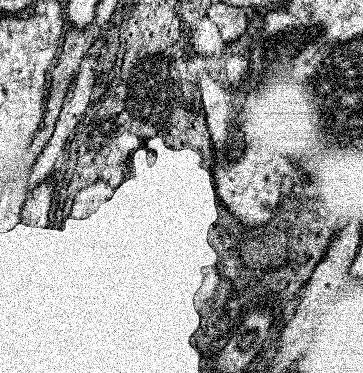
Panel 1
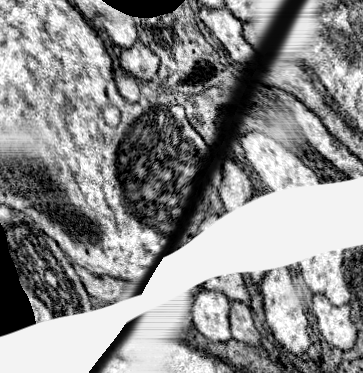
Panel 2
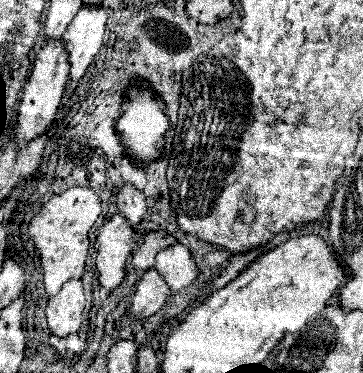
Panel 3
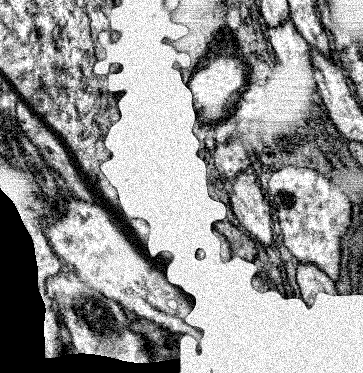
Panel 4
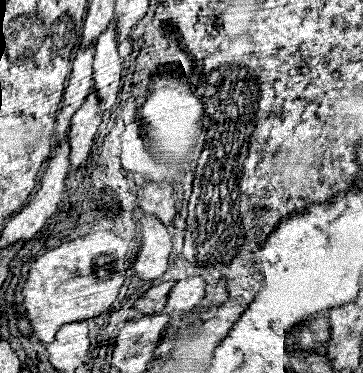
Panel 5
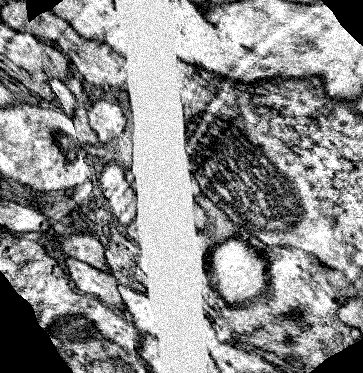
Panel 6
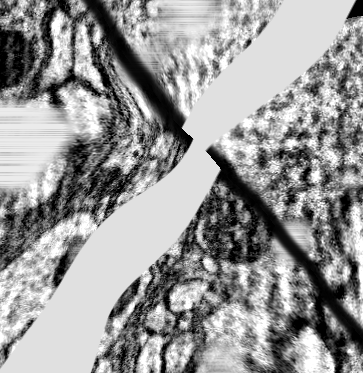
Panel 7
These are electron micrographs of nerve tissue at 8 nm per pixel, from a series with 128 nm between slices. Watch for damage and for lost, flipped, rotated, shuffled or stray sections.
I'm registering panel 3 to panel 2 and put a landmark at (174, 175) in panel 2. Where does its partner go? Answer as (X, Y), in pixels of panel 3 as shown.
(207, 135)

